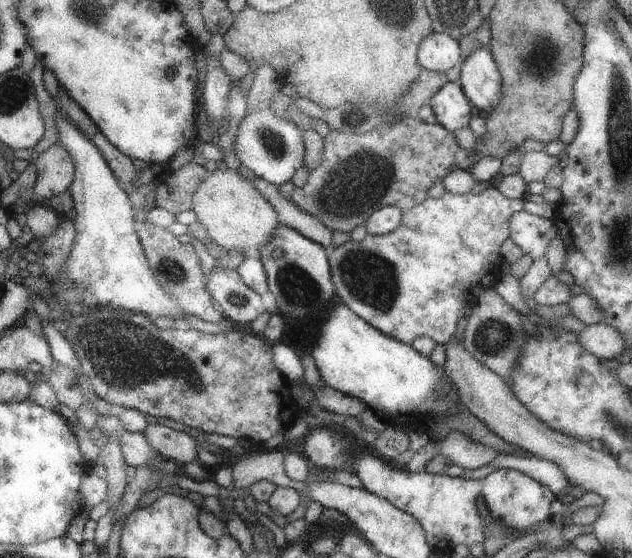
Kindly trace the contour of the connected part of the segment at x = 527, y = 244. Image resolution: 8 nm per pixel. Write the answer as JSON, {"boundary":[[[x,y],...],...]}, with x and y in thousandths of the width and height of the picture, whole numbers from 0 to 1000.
{"boundary":[[[824,376],[805,389],[807,428],[845,466],[862,461],[869,434],[883,421],[873,394]]]}

